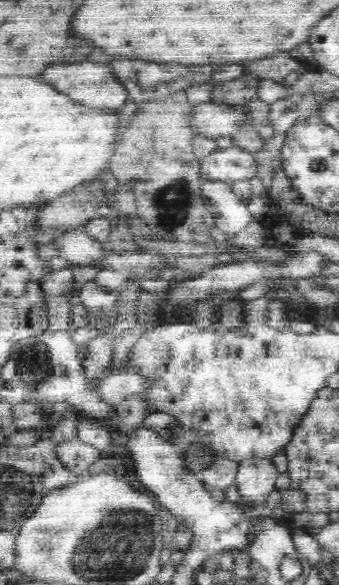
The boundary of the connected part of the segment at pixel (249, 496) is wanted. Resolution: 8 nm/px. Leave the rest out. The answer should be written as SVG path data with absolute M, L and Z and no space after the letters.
M247 457L240 461L235 485L247 502L257 502L276 489L279 473L271 457Z

